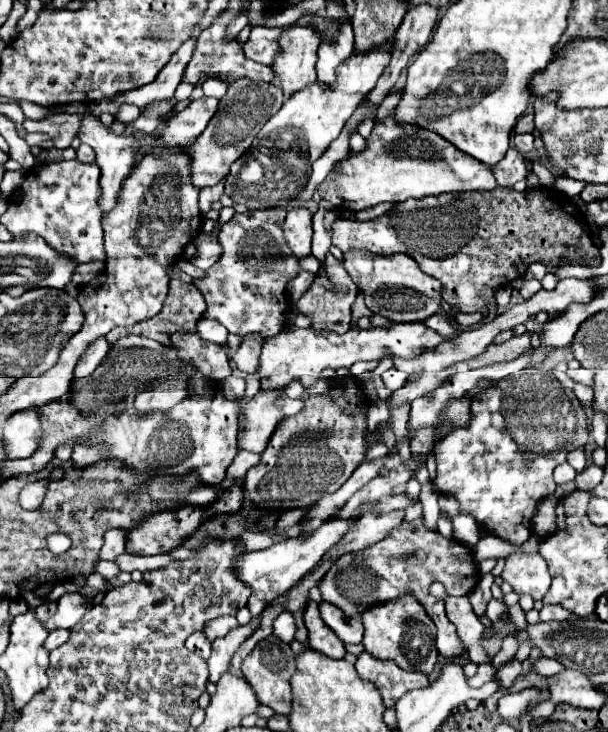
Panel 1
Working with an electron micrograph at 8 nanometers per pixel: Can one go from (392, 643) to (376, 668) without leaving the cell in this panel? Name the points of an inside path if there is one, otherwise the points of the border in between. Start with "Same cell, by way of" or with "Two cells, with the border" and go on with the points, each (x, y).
Two cells, with the border (366, 650), (370, 655), (376, 656), (376, 659), (395, 661), (406, 671), (423, 671), (432, 676)

